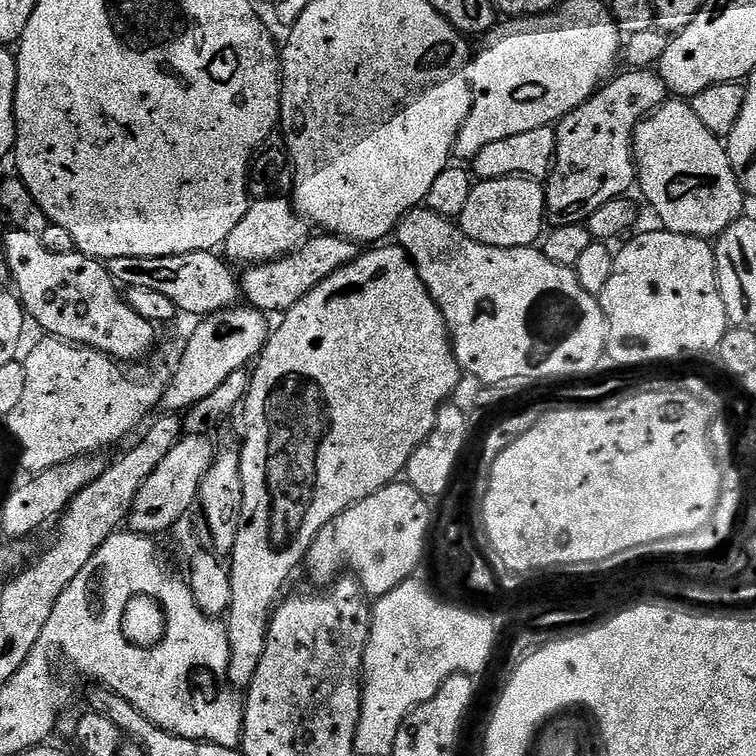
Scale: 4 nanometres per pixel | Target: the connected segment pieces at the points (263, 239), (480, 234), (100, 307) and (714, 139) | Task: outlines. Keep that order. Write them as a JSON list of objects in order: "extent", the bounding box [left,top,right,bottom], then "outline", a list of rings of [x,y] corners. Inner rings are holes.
[{"extent":[222,194,310,266],"outline":[[[268,194],[256,199],[249,203],[242,222],[238,222],[238,226],[234,226],[234,230],[230,230],[230,238],[226,238],[226,242],[222,246],[223,255],[233,265],[251,266],[279,260],[281,256],[288,255],[309,239],[310,225],[297,212],[296,205],[292,203],[291,199],[280,194]]]},{"extent":[458,176,547,248],"outline":[[[507,176],[473,183],[458,223],[474,242],[499,248],[531,248],[545,235],[547,214],[546,188],[541,181],[528,176]]]},{"extent":[2,227,156,362],"outline":[[[13,227],[12,232],[4,236],[2,254],[8,263],[11,283],[23,304],[25,313],[41,328],[41,333],[54,336],[58,340],[67,340],[69,344],[80,344],[83,348],[93,348],[102,354],[121,362],[140,362],[152,348],[156,336],[154,326],[138,310],[128,305],[125,293],[121,291],[107,267],[93,256],[83,256],[74,251],[70,254],[54,254],[46,250],[39,235],[26,232],[23,228]]]},{"extent":[632,98,746,238],"outline":[[[680,98],[669,99],[648,119],[640,121],[632,139],[632,154],[636,158],[638,188],[644,191],[649,206],[664,223],[661,224],[663,231],[683,236],[718,238],[734,221],[745,215],[746,197],[730,166],[728,149],[722,143],[721,137],[710,134],[710,130],[702,126],[702,121],[698,119],[698,114],[694,114],[691,103]]]}]

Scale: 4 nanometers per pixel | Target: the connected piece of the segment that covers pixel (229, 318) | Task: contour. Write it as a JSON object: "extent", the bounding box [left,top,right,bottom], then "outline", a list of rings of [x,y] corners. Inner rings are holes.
{"extent":[162,306,270,414],"outline":[[[233,306],[205,316],[188,336],[188,345],[171,373],[162,408],[168,414],[183,414],[202,398],[214,394],[230,374],[247,369],[259,357],[270,335],[269,317],[251,306]],[[248,364],[248,365],[247,365]]]}

